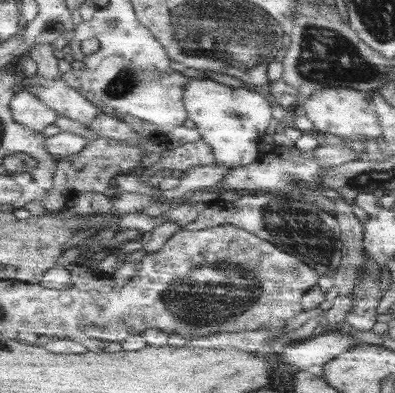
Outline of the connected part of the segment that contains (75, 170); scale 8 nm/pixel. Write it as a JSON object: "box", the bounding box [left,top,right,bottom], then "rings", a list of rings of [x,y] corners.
{"box":[40,139,142,215],"rings":[[[96,139],[82,153],[60,157],[56,161],[58,161],[58,165],[56,165],[56,173],[54,173],[54,187],[48,193],[44,193],[44,197],[40,199],[40,205],[50,215],[60,215],[60,213],[72,211],[78,205],[80,195],[84,195],[84,193],[104,195],[104,191],[110,187],[108,183],[112,179],[116,179],[118,175],[142,171],[142,165],[140,165],[140,161],[142,161],[142,147],[134,149],[134,147],[122,145],[120,141]]]}

